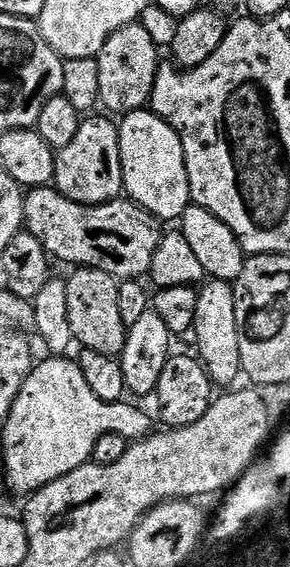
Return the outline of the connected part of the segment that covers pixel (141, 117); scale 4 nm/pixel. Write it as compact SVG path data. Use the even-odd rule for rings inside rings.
M152 110L130 111L119 123L119 149L125 174L124 194L159 220L180 220L191 205L193 194L185 150L176 129Z

